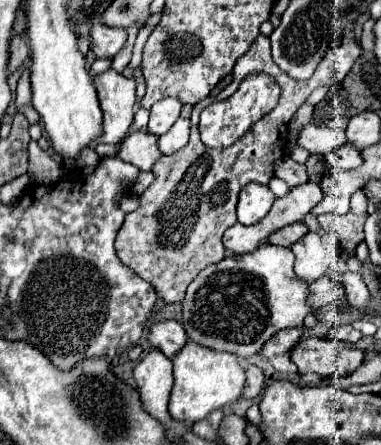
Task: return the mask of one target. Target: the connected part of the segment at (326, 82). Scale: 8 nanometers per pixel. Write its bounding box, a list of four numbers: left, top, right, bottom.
[114,27,360,303]

